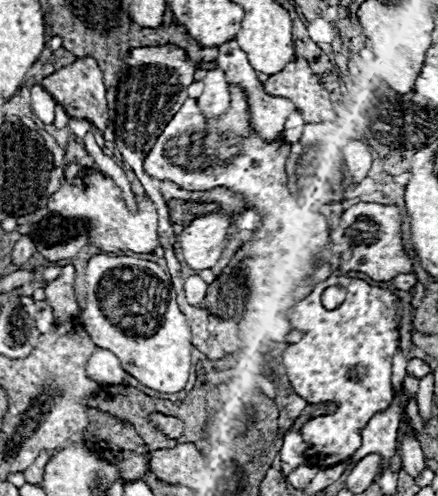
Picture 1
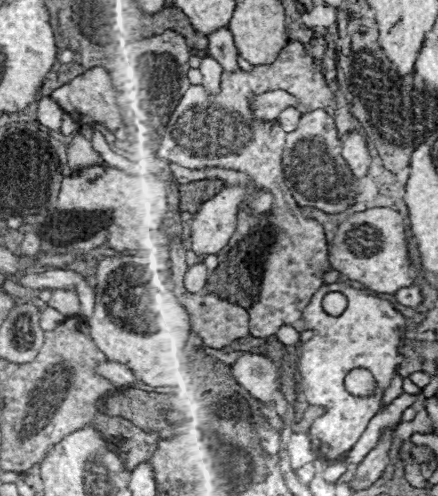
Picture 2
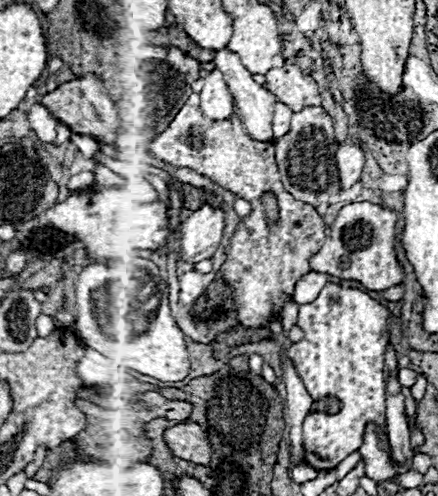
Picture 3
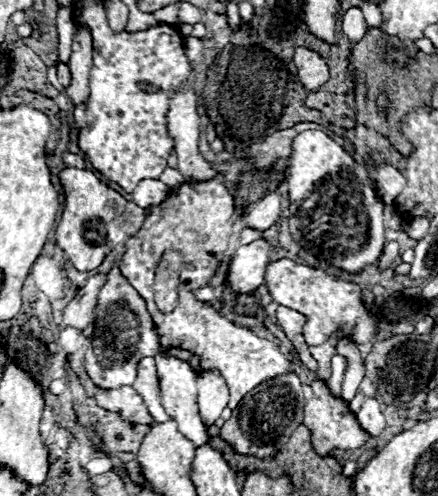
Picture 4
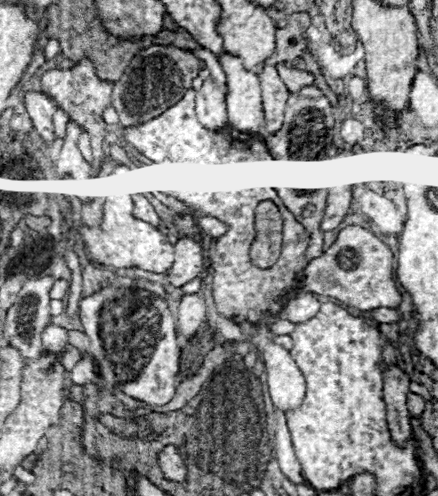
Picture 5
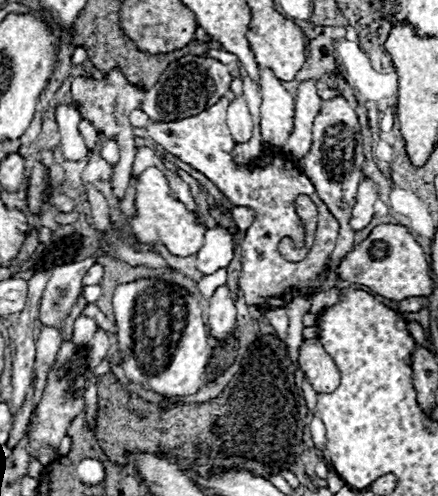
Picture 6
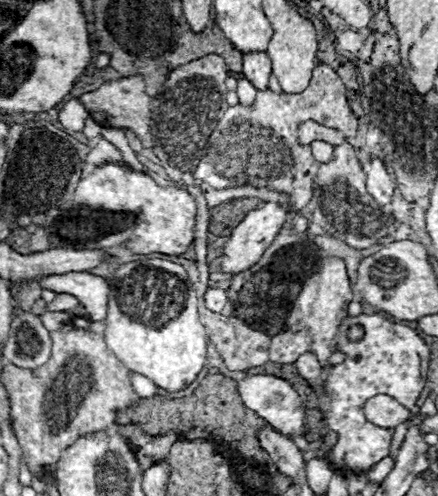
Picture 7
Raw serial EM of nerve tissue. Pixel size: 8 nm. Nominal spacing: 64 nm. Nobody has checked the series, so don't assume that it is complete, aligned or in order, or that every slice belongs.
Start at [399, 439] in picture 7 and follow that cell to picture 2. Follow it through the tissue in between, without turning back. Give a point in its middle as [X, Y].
[396, 388]

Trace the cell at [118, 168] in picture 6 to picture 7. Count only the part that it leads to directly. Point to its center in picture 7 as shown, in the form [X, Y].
[121, 104]

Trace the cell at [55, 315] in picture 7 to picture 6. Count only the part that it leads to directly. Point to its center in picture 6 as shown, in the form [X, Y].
[84, 328]

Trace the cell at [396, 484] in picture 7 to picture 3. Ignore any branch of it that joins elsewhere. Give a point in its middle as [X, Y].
[348, 485]

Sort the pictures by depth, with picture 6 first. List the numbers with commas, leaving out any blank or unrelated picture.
6, 5, 4, 3, 1, 2, 7

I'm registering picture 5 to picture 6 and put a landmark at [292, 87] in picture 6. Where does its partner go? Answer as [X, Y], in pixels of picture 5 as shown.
[259, 76]

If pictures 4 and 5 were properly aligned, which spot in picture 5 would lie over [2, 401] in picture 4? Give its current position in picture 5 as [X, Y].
[407, 60]

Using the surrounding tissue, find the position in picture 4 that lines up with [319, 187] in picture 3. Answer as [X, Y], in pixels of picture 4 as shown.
[112, 296]

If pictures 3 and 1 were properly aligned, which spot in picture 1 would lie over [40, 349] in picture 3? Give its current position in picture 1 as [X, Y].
[43, 350]

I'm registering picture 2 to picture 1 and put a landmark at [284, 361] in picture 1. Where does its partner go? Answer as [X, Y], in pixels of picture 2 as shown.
[289, 359]

